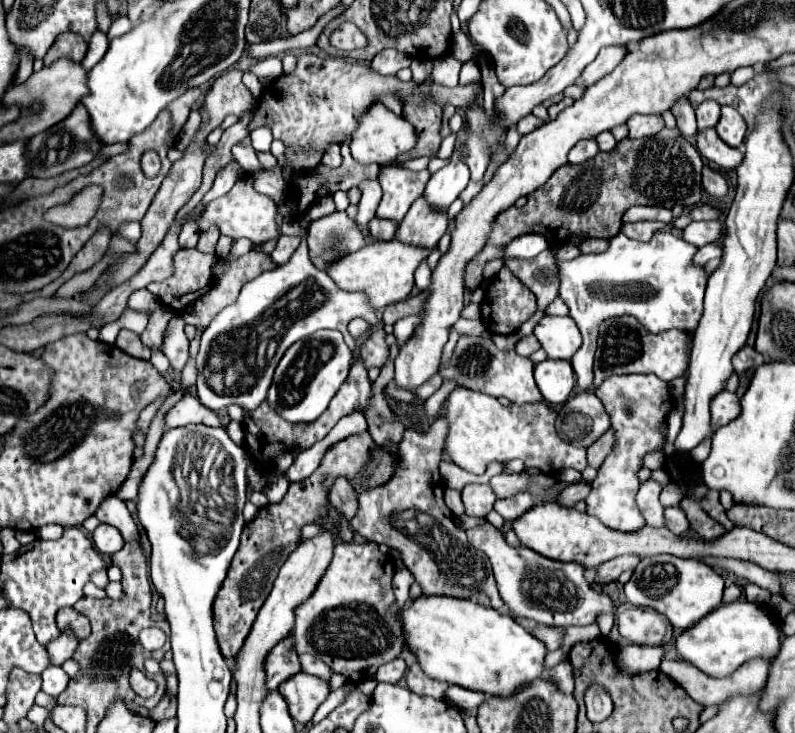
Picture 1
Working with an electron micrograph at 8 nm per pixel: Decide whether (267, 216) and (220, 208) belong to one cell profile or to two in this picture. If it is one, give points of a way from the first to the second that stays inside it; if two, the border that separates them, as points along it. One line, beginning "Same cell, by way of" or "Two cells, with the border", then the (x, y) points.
Same cell, by way of (244, 211)

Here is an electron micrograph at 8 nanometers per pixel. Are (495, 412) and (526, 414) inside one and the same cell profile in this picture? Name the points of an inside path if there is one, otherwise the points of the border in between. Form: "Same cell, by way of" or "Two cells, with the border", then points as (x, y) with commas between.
Same cell, by way of (505, 417)

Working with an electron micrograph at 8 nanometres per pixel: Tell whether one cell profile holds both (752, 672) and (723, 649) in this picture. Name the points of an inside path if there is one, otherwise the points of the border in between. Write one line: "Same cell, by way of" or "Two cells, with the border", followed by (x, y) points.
Two cells, with the border (682, 660), (688, 661), (697, 669), (703, 671), (703, 673), (716, 678), (732, 675), (738, 668), (742, 668), (749, 661), (758, 659), (770, 660)

